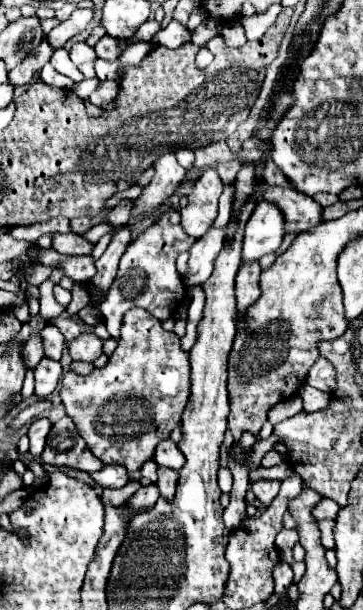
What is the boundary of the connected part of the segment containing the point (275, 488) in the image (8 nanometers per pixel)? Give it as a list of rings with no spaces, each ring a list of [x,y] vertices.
[[[259,480],[251,486],[251,490],[259,504],[269,506],[273,502],[273,498],[279,494],[279,486],[281,486],[279,480]]]

